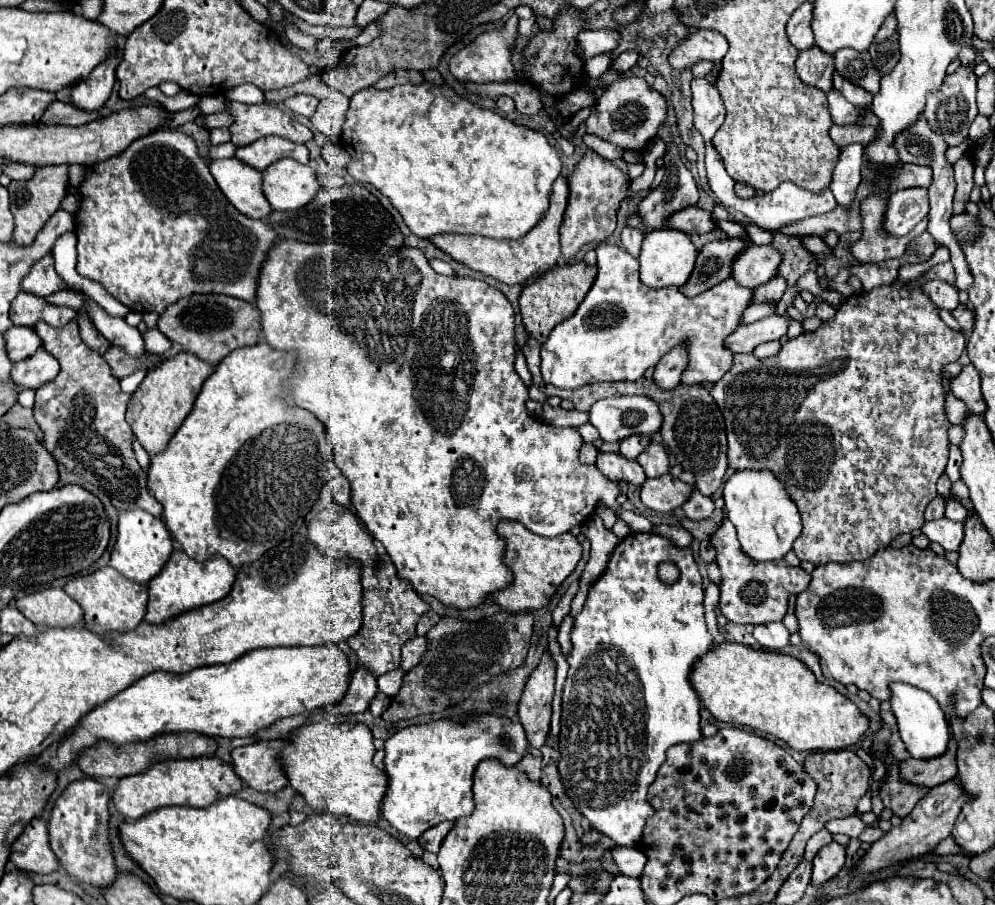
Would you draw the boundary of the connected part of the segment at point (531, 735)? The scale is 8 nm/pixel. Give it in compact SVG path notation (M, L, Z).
M547 651L539 667L527 679L519 701L519 721L525 729L529 745L535 749L541 749L549 735L553 687L555 687L555 661Z

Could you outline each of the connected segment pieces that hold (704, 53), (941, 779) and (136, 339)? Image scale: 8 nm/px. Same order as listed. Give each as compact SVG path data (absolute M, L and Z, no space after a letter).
M695 29L681 45L671 53L669 63L675 69L693 67L701 59L709 59L713 63L721 61L727 53L727 39L715 29Z
M951 737L947 753L943 753L943 757L935 757L935 761L915 761L913 757L901 761L901 777L909 783L923 785L929 789L939 783L945 783L957 775L957 765L955 765L957 749L959 747L955 743L955 737Z
M88 297L83 309L88 314L95 329L101 335L105 335L114 346L125 347L133 357L143 355L145 347L143 347L141 333L135 327L127 325L124 318L108 315L98 304Z

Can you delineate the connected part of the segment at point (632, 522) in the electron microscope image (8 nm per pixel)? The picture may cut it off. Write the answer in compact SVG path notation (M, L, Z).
M629 511L629 515L627 515L627 521L629 521L629 527L631 527L631 531L641 531L641 533L645 533L645 531L651 531L651 523L649 523L647 519L643 519L641 515L633 513L633 511Z

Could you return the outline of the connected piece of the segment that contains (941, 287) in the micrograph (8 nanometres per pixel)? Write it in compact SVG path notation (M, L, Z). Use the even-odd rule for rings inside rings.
M929 281L925 285L925 291L933 299L933 303L941 309L953 311L953 309L959 307L959 297L957 297L955 285L949 285L949 283L943 283L943 281Z

